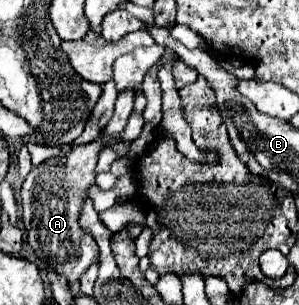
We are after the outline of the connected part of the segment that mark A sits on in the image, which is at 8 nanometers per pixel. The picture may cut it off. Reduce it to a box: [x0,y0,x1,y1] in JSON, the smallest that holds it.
[20,136,107,288]

